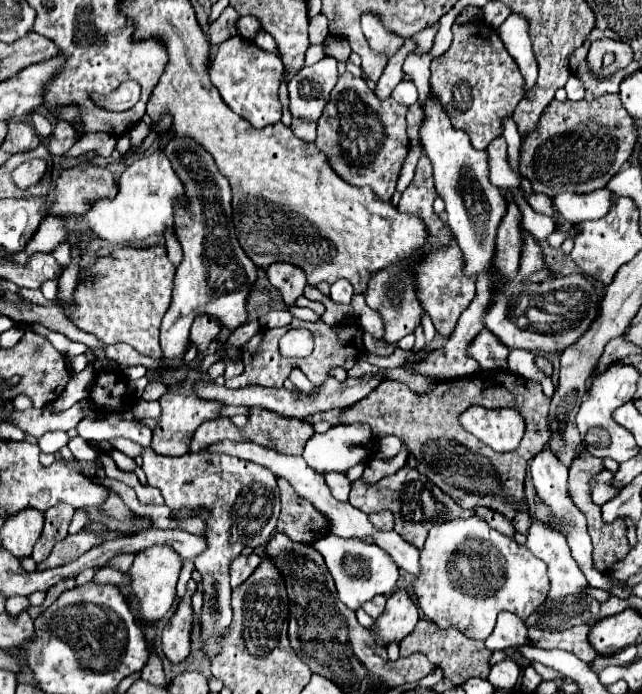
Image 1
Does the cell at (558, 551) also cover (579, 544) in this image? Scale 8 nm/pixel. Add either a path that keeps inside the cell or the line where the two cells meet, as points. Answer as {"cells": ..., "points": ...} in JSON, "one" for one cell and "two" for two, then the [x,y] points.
{"cells":"two","points":[[561,530],[566,537],[566,541],[568,541],[568,547],[572,551],[574,561],[578,563],[582,573]]}

